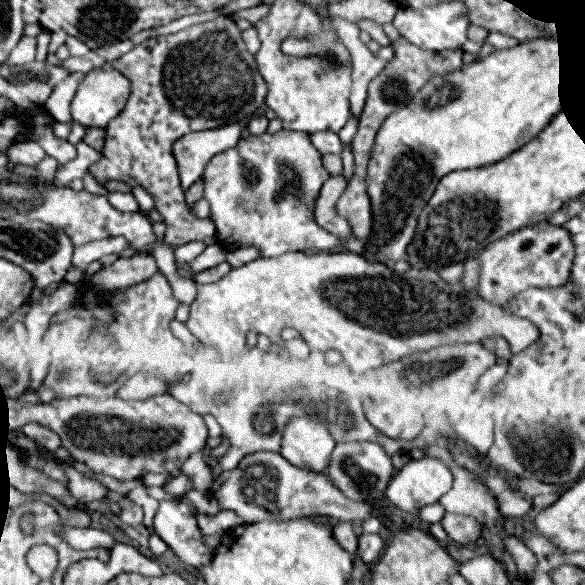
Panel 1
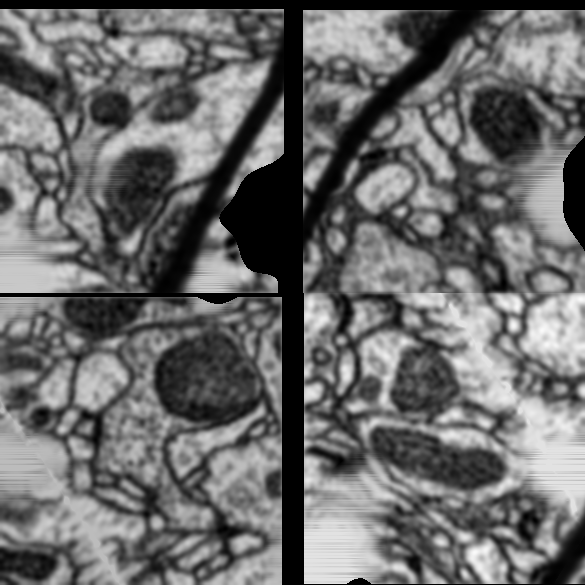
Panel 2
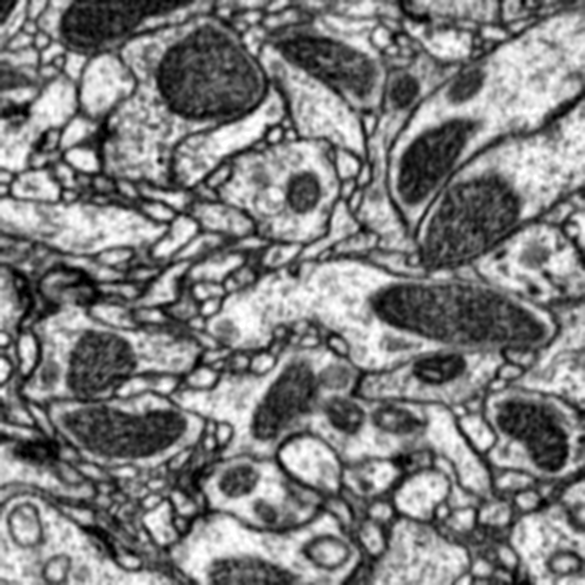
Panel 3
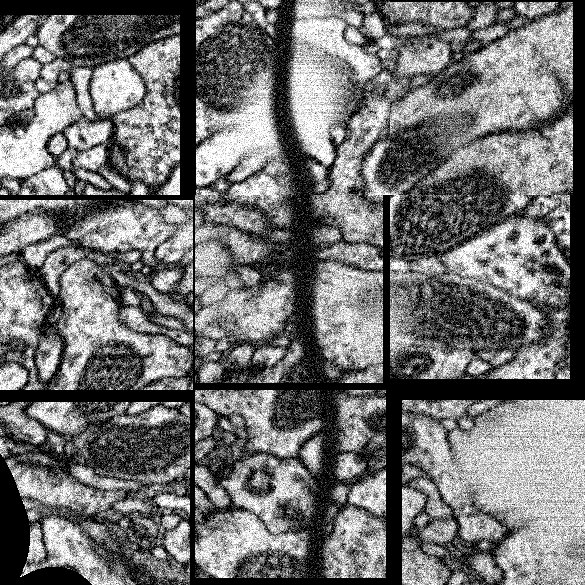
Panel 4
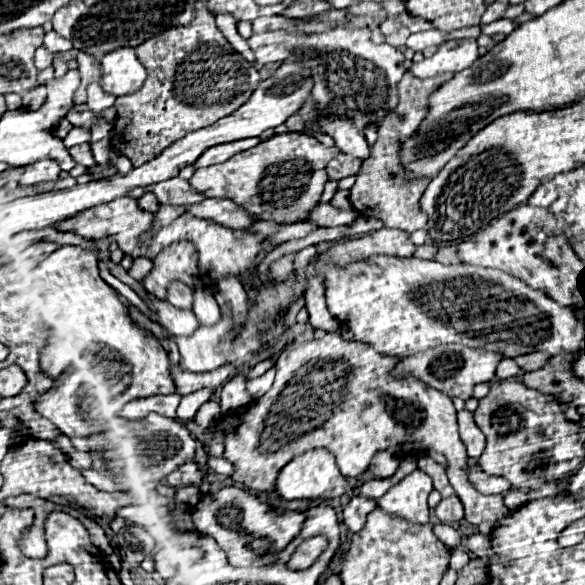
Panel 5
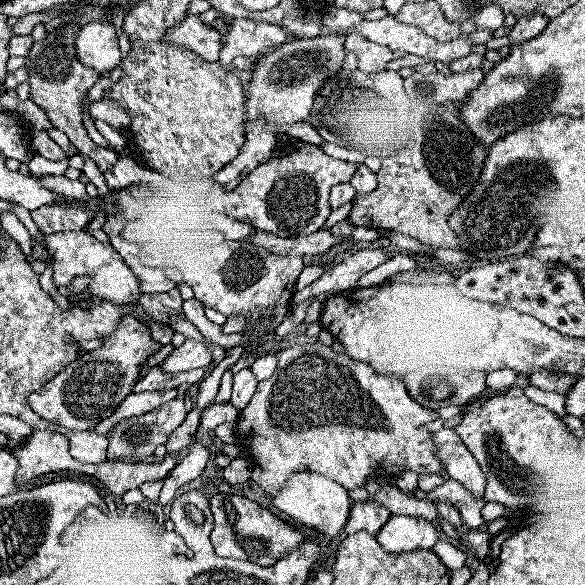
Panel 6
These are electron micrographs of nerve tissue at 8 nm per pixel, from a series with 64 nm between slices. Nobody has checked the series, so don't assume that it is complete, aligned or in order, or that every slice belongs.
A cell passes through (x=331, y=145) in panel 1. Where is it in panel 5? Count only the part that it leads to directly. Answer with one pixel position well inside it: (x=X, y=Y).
(x=343, y=166)

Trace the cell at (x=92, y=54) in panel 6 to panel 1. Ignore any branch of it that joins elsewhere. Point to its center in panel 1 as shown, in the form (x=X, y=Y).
(x=103, y=92)

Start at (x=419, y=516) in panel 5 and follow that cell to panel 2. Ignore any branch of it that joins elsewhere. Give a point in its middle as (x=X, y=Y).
(x=389, y=183)

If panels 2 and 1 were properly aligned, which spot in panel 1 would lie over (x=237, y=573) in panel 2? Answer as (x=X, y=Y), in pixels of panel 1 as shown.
(x=238, y=284)

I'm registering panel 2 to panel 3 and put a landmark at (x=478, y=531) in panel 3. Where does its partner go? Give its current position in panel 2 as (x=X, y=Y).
(x=444, y=235)

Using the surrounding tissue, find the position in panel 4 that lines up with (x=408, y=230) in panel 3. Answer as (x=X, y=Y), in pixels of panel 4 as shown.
(x=372, y=222)

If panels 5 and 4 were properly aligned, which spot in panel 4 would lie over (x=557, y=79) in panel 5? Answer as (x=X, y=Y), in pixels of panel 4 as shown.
(x=544, y=89)

